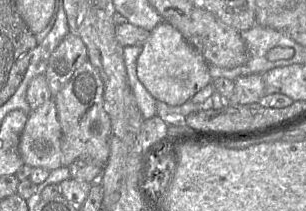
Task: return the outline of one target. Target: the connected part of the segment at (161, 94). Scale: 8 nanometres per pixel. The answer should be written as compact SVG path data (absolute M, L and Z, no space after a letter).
M162 21L142 44L136 70L138 79L156 101L177 106L189 101L197 92L212 83L208 66L202 54L177 29Z

